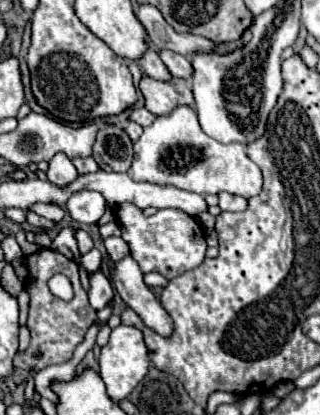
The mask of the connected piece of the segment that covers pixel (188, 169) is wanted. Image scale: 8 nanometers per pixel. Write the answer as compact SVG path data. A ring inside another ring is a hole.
M178 107L166 117L158 117L144 129L142 137L134 143L134 159L130 167L134 181L152 181L158 185L174 185L178 189L208 193L232 193L240 197L254 197L262 191L262 173L246 155L242 143L220 143L206 135L198 125L192 107Z

